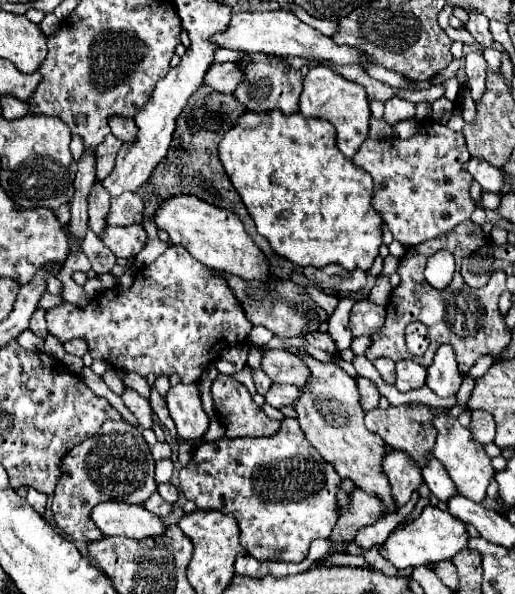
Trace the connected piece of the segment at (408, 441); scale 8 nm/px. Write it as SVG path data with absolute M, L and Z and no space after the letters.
M401 404L401 406L389 406L387 410L381 408L373 408L365 414L365 426L379 434L383 438L383 442L387 446L391 446L393 450L403 450L407 452L415 462L423 462L423 458L431 452L435 438L437 438L437 430L433 428L433 418L435 412L429 404Z

